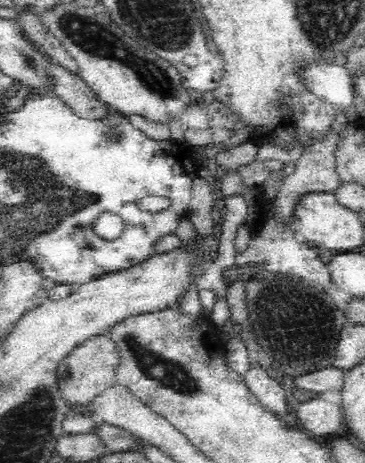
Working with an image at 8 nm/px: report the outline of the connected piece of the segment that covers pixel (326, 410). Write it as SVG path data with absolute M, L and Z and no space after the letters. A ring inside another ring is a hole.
M321 397L297 404L298 424L301 430L311 431L317 435L332 436L340 429L343 416L341 405L323 401ZM340 407L340 409L339 409Z

